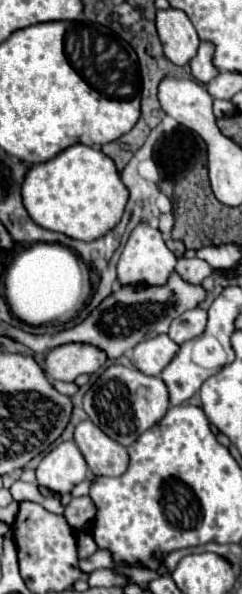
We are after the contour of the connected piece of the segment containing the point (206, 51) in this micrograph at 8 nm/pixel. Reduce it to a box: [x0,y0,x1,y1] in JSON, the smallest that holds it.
[190,42,218,84]

